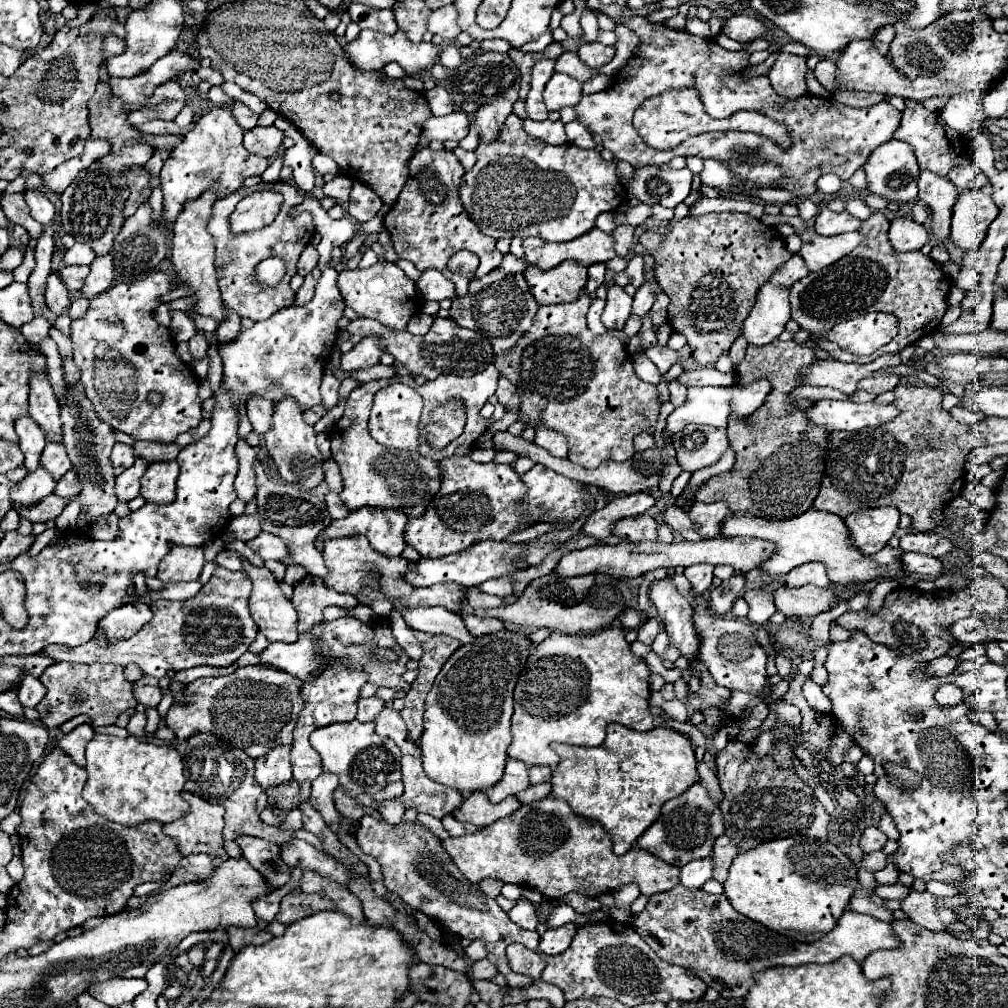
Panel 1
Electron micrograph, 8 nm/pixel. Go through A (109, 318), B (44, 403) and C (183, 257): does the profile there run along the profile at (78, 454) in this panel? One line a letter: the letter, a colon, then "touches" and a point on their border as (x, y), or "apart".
A: touches (93, 410)
B: touches (61, 425)
C: apart

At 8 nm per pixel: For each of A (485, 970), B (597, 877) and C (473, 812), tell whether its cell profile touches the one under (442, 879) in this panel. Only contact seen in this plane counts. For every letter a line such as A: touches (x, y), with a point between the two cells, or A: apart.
A: touches (492, 964)
B: touches (456, 864)
C: apart

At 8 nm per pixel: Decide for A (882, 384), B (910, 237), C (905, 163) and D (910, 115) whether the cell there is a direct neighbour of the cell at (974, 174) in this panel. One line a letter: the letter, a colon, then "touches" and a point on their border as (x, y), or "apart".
A: apart
B: apart
C: apart
D: touches (957, 166)

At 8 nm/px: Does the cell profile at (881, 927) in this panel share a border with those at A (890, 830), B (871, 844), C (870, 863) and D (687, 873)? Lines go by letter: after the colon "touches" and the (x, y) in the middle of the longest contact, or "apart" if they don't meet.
A: apart
B: apart
C: apart
D: touches (690, 888)

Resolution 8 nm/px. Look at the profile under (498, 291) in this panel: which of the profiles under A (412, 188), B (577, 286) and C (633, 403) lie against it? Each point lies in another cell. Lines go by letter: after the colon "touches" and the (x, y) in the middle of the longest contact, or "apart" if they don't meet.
A: touches (492, 269)
B: touches (528, 287)
C: touches (521, 336)

